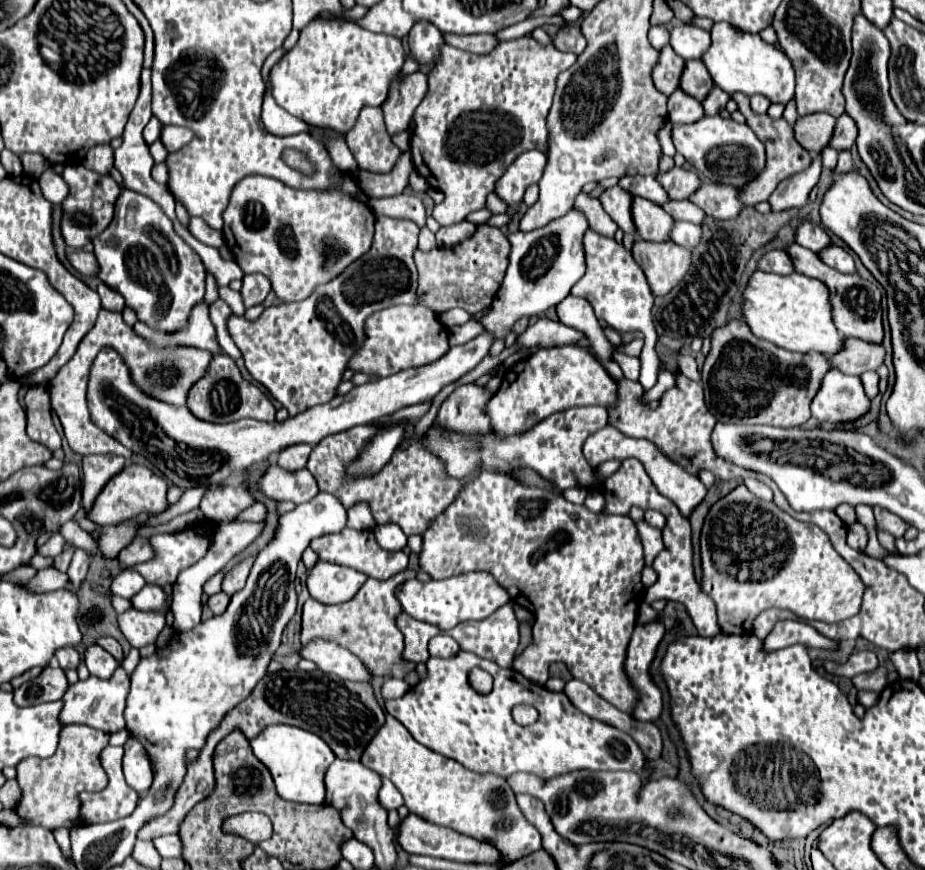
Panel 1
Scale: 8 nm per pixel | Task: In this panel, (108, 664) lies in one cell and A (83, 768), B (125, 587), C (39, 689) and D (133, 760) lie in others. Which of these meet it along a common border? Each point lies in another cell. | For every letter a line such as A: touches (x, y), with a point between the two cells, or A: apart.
A: apart
B: apart
C: apart
D: apart

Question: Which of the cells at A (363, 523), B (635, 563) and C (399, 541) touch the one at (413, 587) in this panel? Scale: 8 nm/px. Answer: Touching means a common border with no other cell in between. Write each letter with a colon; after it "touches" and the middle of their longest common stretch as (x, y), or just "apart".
A: apart
B: touches (478, 570)
C: apart

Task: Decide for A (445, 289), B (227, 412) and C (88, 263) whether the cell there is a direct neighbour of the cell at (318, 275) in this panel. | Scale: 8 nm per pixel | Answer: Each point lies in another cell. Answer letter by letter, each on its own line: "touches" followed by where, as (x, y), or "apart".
A: apart
B: apart
C: apart

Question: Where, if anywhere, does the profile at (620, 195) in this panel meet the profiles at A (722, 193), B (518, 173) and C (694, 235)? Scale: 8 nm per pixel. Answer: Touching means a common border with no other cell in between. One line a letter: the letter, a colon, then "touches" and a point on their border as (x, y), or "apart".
A: apart
B: apart
C: apart

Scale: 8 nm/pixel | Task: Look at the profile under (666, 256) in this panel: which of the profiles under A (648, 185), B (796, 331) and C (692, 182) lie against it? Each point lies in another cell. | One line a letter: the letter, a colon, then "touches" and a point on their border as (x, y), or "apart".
A: apart
B: apart
C: apart

